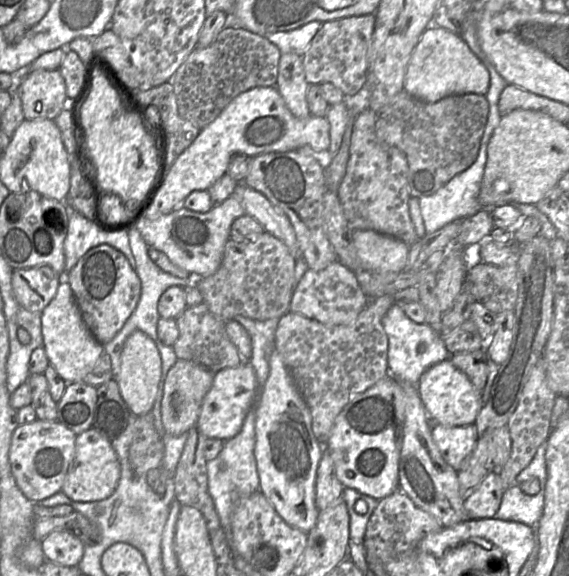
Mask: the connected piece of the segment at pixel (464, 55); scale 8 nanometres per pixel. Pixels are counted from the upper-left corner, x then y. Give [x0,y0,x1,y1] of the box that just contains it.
[404,28,489,102]

